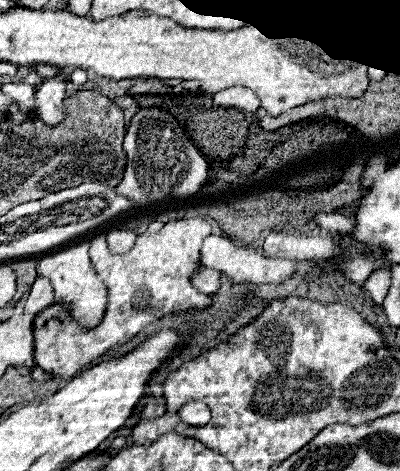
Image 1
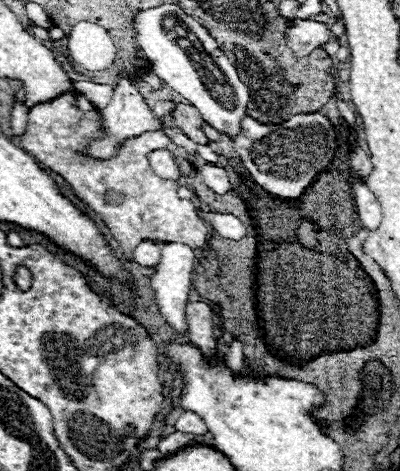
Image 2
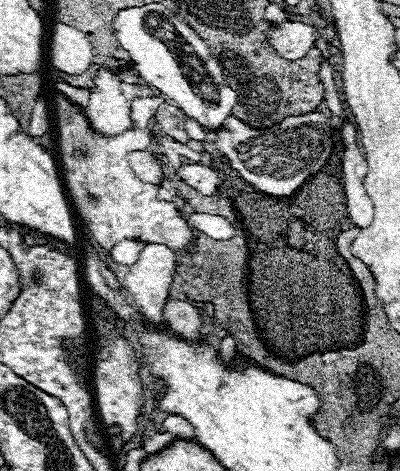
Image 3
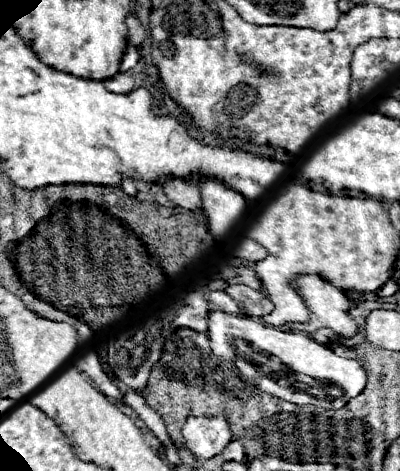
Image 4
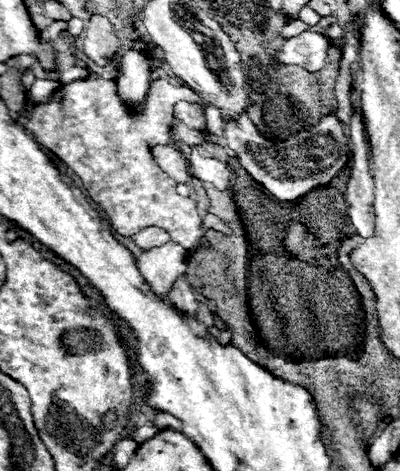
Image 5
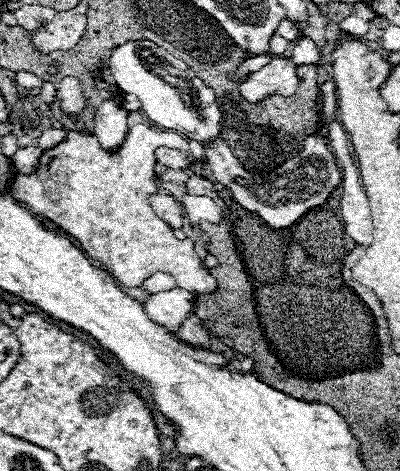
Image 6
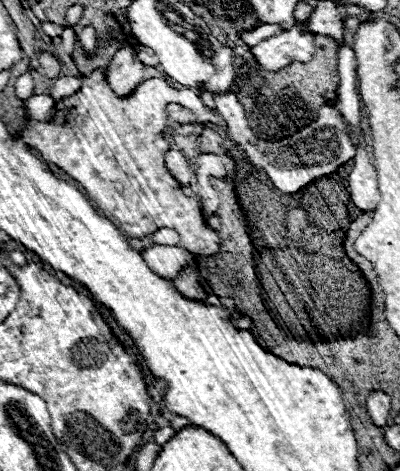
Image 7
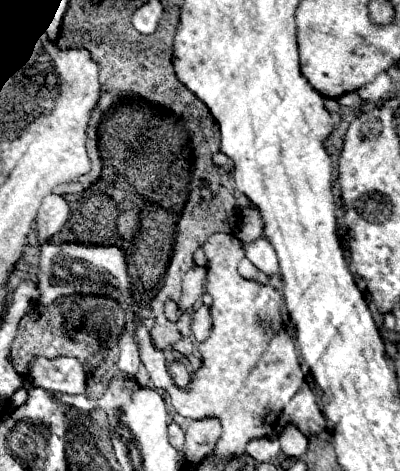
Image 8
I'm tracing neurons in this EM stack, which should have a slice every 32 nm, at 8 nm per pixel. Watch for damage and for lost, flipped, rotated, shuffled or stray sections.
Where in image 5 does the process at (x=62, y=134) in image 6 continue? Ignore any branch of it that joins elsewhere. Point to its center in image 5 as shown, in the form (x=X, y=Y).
(x=70, y=74)

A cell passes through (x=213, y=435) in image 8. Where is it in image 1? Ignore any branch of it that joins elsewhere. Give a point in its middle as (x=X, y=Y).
(x=69, y=267)

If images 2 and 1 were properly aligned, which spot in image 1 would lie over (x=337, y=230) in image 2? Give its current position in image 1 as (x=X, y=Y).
(x=248, y=135)

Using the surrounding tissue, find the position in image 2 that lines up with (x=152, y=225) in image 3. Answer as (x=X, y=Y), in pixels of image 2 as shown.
(x=174, y=223)

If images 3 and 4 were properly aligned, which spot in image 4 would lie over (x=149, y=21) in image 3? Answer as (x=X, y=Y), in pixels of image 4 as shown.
(x=333, y=388)

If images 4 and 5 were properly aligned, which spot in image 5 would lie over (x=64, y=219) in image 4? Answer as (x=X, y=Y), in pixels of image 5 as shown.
(x=294, y=350)

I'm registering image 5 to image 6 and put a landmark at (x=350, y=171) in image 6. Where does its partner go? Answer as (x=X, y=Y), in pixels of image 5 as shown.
(x=362, y=156)

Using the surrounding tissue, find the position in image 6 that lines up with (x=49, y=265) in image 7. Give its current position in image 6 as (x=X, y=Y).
(x=49, y=319)

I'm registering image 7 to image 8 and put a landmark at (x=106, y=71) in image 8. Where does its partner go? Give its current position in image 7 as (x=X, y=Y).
(x=388, y=340)

